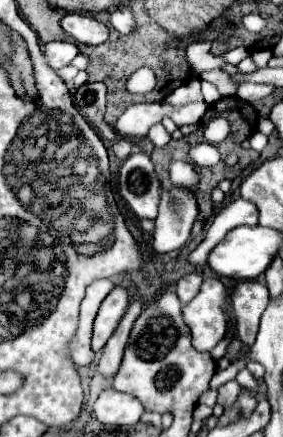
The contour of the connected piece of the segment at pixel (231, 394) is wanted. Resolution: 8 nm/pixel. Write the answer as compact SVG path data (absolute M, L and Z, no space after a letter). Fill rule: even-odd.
M227 381L227 383L223 383L217 391L219 391L217 403L223 405L223 407L231 407L231 405L235 403L239 391L241 391L241 385L239 385L237 381Z

